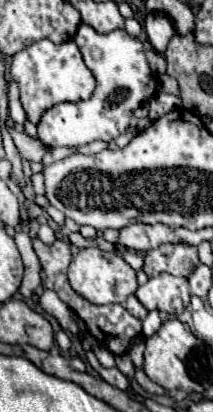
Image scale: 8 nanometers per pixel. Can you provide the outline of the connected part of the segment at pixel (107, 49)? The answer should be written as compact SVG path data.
M82 24L74 36L86 66L96 78L96 88L92 96L84 102L60 102L48 108L38 128L38 138L48 146L84 146L94 140L110 142L130 128L132 114L136 108L146 104L158 92L158 78L150 70L144 46L138 38L126 34L126 30L116 30L110 34L98 34L92 26Z

